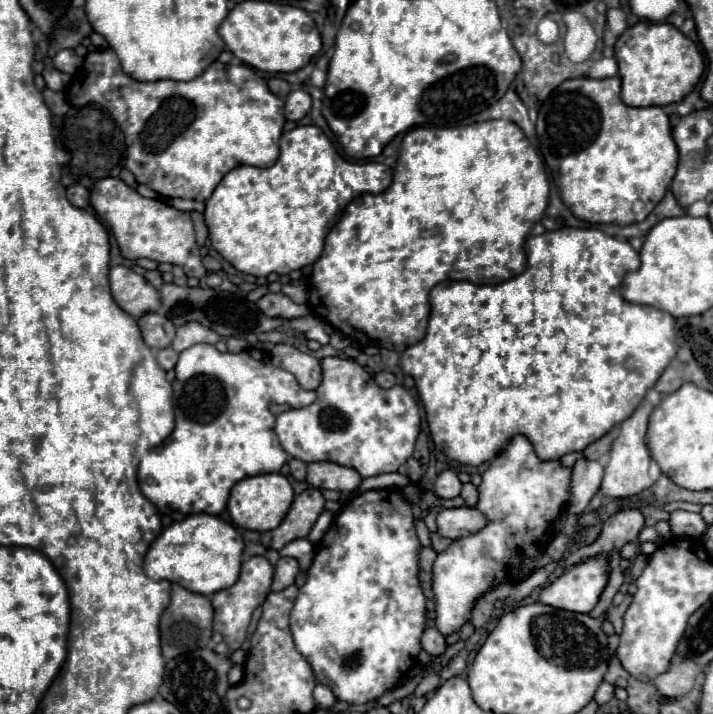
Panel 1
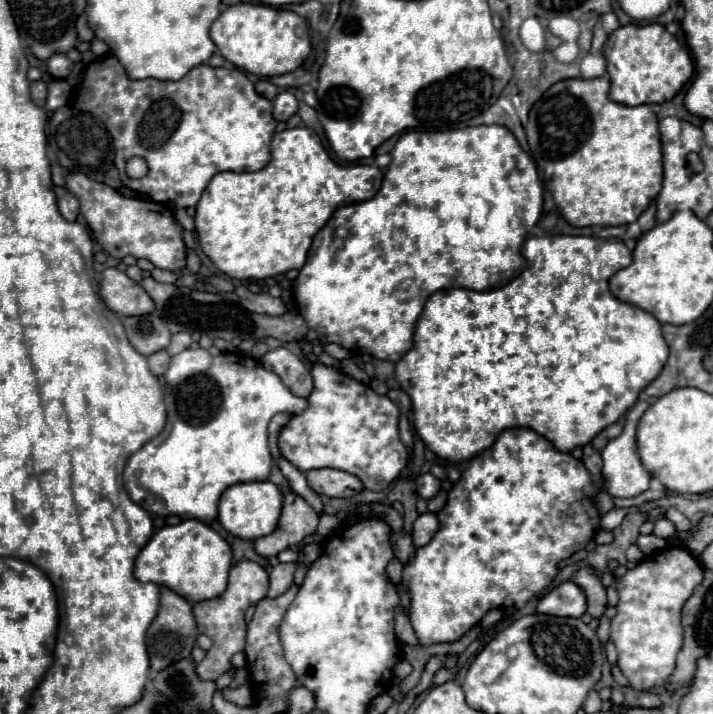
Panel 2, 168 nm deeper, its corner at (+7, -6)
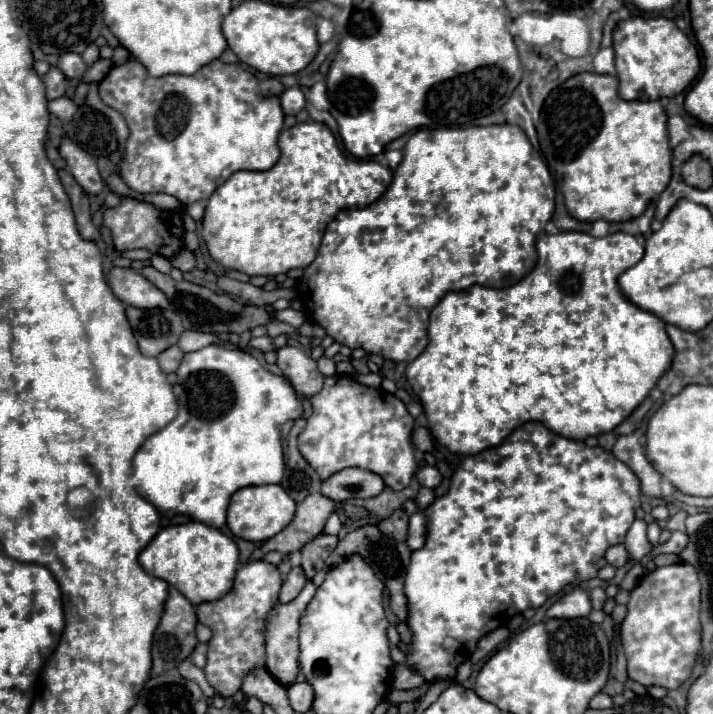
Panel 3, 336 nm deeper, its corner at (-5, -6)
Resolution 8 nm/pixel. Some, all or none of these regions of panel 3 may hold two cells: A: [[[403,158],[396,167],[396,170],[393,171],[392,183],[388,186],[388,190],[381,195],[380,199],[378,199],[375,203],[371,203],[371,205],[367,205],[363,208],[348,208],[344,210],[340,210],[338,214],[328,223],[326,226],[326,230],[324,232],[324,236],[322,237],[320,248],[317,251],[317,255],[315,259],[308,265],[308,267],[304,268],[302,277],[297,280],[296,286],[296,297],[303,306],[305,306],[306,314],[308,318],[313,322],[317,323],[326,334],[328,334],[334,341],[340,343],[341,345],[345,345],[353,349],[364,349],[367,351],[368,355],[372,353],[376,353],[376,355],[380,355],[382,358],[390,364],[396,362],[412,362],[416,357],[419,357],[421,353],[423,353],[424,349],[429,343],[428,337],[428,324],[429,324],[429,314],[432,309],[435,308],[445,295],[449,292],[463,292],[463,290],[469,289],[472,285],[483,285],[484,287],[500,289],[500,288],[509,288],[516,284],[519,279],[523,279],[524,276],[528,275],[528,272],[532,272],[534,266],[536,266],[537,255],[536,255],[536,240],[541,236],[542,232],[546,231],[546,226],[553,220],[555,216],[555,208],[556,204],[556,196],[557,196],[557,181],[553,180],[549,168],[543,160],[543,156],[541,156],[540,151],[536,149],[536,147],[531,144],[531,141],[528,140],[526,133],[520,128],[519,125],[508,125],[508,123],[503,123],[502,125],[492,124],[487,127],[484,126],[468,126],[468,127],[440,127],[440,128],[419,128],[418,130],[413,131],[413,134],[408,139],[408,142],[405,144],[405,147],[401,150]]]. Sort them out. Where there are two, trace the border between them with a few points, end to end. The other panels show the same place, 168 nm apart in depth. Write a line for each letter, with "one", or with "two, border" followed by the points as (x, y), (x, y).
A: one

